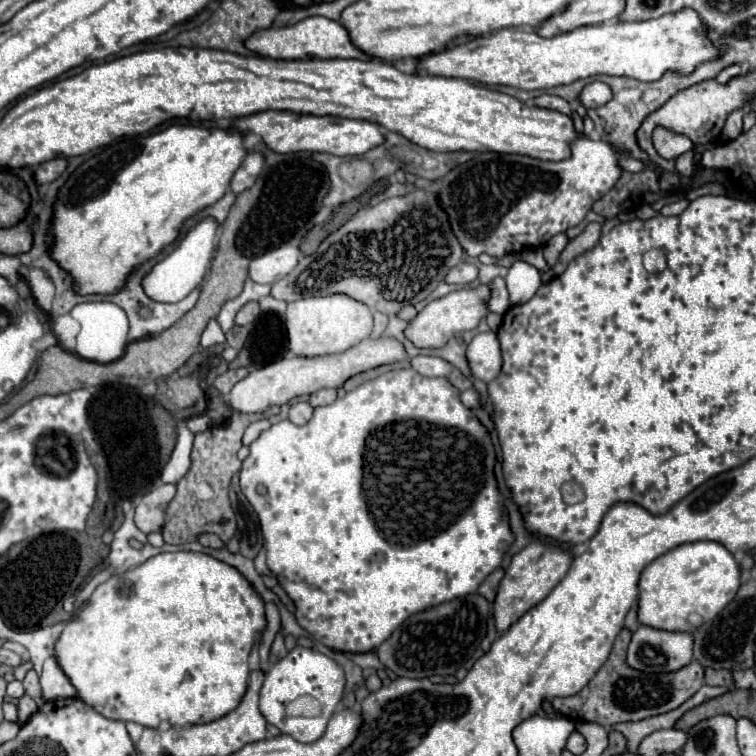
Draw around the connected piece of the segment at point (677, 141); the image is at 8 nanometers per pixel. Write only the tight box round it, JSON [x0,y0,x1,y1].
[653,128,687,160]

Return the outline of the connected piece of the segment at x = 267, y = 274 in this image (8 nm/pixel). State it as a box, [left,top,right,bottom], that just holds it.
[247,246,301,284]

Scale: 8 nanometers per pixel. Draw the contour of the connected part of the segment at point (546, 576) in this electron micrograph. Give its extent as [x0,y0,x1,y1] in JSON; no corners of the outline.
[493,542,571,634]

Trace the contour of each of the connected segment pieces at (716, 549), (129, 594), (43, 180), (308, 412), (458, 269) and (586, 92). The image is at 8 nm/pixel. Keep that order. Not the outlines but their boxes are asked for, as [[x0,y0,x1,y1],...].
[[637,542,741,632],[55,552,265,728],[33,158,67,184],[289,402,313,426],[445,262,479,286],[579,82,611,110]]

